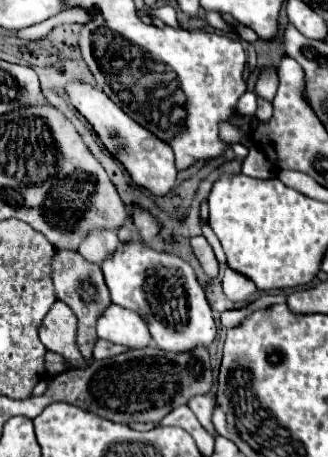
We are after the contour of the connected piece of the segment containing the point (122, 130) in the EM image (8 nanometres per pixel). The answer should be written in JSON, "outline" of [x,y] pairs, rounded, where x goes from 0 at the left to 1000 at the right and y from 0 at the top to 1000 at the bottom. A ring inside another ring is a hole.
{"outline":[[[226,173],[201,186],[201,204],[232,243],[280,274],[317,326],[335,330],[335,339],[378,361],[378,370],[396,383],[396,405],[445,414],[463,431],[500,431],[524,418],[537,400],[537,365],[530,335],[518,330],[518,322],[506,322],[506,313],[457,295],[457,287],[445,287],[433,274],[396,260],[366,234],[354,234],[335,221],[335,212],[305,190],[287,190],[250,173]]]}

